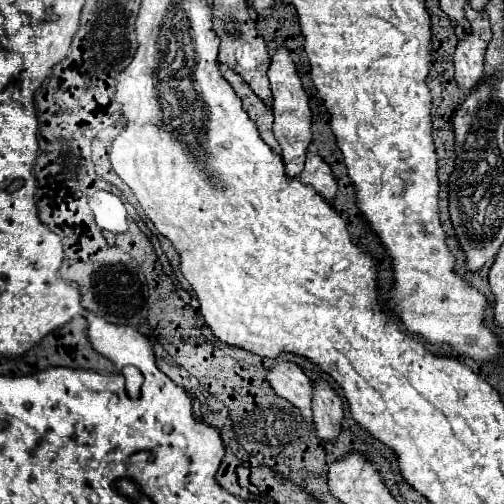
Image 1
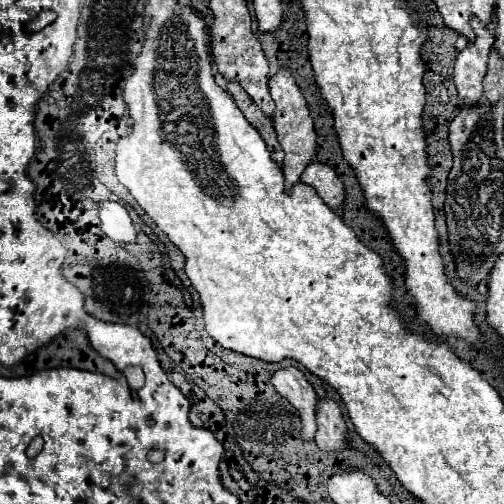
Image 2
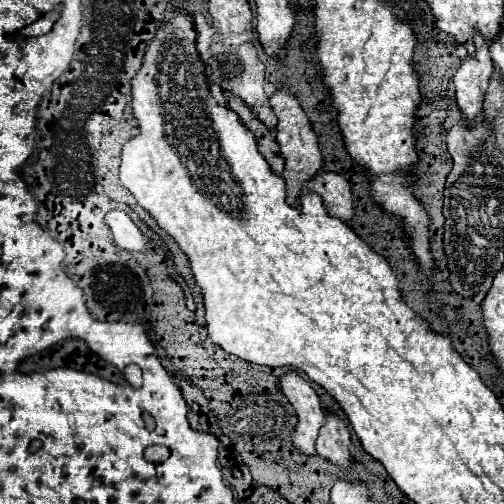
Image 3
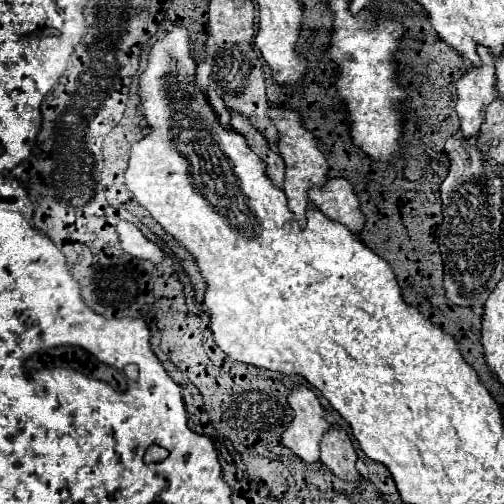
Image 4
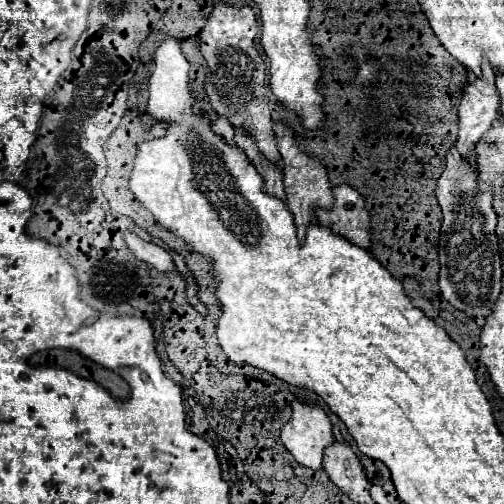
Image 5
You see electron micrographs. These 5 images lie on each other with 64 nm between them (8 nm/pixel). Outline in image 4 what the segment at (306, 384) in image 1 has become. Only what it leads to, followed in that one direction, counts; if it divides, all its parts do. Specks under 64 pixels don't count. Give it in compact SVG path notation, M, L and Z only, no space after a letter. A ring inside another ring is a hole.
M300 384L290 388L288 404L292 406L296 418L282 434L282 444L288 446L304 462L314 462L318 460L318 442L330 428L324 418L320 400L308 386Z

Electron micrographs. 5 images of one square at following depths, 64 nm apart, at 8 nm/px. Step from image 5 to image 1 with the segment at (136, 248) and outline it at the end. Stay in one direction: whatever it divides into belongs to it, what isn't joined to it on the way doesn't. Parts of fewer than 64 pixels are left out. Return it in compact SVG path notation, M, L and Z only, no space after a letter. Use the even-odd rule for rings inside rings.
M96 190L88 198L88 204L90 204L90 210L96 218L96 224L102 230L108 230L114 234L126 232L128 214L126 214L126 208L124 208L124 202L120 196L112 194L108 190Z

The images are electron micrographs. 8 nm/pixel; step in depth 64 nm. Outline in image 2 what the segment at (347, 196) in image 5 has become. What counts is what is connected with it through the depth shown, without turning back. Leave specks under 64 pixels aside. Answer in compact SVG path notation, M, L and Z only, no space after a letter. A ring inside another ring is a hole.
M312 160L312 162L308 164L308 168L304 170L304 174L302 174L300 180L302 180L304 184L316 188L318 196L320 196L332 210L336 210L336 208L342 206L342 202L344 202L344 186L342 186L342 182L338 180L336 172L334 172L330 166L326 166L326 164L318 162L318 160Z

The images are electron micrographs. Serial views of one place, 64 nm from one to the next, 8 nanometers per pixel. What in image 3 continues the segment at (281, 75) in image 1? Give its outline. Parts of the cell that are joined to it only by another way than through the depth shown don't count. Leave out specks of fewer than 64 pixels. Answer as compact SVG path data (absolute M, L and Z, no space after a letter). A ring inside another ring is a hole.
M282 86L270 96L270 102L272 102L272 110L274 110L276 118L278 118L276 142L280 144L280 152L284 156L284 160L286 160L282 178L286 180L288 202L296 204L296 198L298 198L298 192L304 186L304 180L308 180L308 176L314 176L322 168L322 156L320 156L320 150L318 150L318 138L316 138L316 132L312 130L312 124L310 124L306 112L302 110L298 98L294 96L294 92L290 92L286 86Z

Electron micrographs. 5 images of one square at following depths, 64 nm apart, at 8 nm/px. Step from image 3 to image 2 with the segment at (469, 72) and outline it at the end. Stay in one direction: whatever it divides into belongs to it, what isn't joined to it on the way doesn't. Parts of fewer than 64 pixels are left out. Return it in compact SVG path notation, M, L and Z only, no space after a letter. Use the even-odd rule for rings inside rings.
M476 16L470 18L470 26L476 34L476 40L458 52L454 64L454 84L464 104L472 106L482 98L482 78L486 74L486 62L490 46L494 44L494 34L484 28Z

